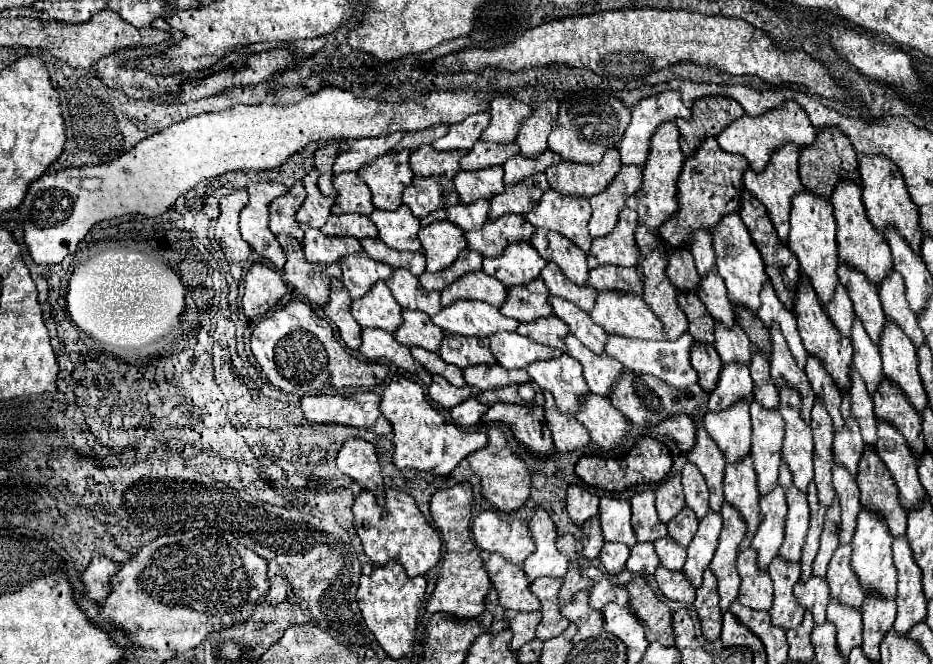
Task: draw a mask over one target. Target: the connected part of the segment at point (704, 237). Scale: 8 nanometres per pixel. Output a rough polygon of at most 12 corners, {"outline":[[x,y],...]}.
{"outline":[[703,228],[691,234],[691,254],[705,276],[715,266],[711,234]]}

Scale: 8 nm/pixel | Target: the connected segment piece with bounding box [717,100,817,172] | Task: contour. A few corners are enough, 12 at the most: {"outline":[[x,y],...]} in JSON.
{"outline":[[795,100],[743,114],[717,136],[759,172],[781,144],[813,144]]}

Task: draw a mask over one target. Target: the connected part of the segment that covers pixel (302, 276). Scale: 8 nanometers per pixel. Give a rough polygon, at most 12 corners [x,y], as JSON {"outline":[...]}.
{"outline":[[277,236],[285,278],[309,302],[323,306],[339,264],[311,264],[301,244]]}

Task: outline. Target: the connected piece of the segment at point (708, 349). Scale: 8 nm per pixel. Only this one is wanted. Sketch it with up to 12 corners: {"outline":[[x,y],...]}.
{"outline":[[693,342],[691,364],[705,392],[723,366],[711,344]]}

